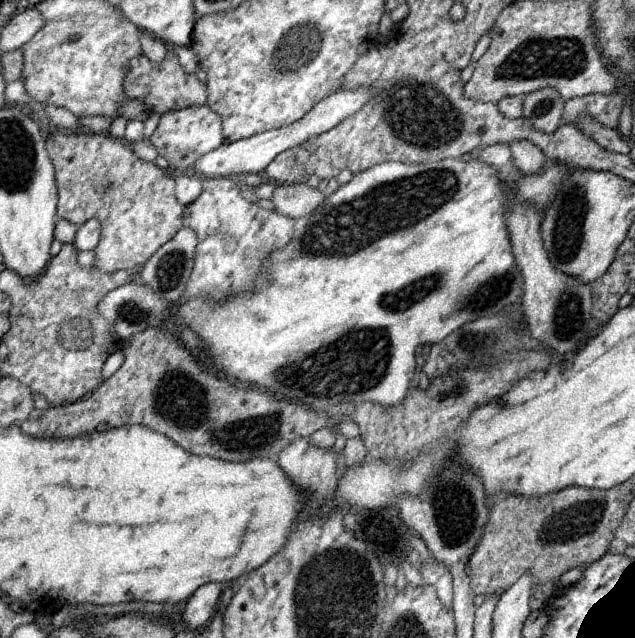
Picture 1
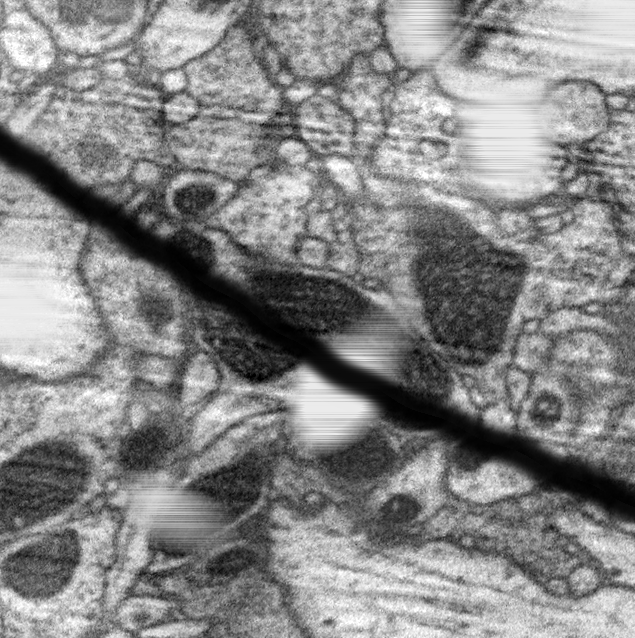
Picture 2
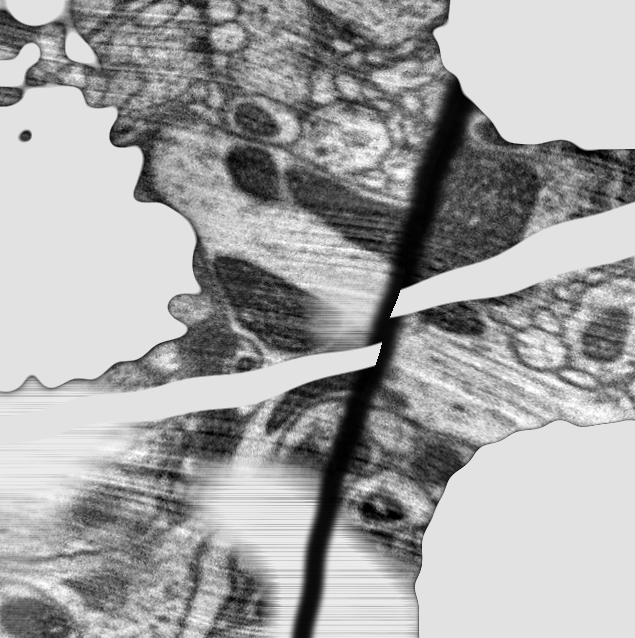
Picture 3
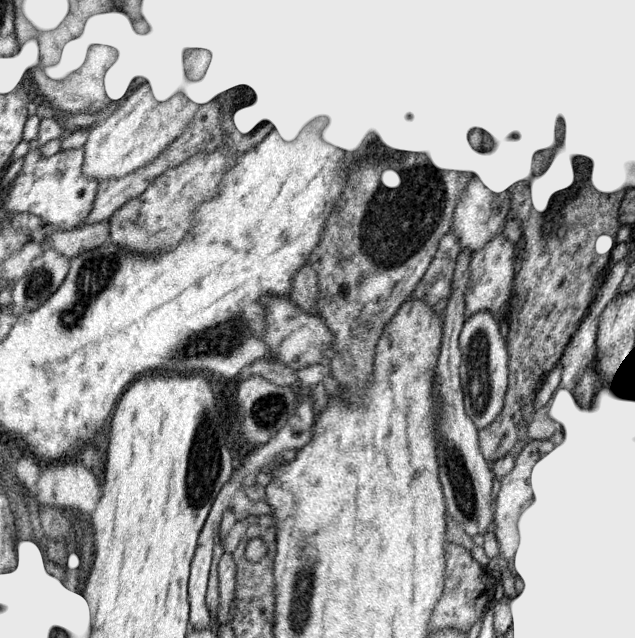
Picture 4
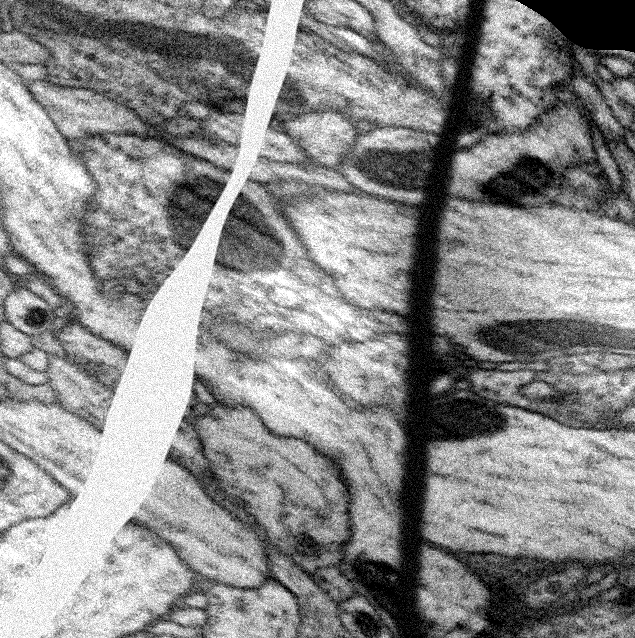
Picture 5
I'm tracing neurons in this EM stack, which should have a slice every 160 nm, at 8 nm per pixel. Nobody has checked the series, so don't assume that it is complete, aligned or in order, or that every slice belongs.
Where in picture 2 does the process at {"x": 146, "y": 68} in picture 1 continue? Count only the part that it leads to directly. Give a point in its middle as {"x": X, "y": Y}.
{"x": 475, "y": 292}

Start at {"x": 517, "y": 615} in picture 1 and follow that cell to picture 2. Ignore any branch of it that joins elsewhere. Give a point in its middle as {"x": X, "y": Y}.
{"x": 174, "y": 631}

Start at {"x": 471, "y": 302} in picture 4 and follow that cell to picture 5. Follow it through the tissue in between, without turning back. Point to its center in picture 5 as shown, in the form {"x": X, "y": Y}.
{"x": 325, "y": 135}

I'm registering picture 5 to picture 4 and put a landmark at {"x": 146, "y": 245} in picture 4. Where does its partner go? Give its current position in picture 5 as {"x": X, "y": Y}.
{"x": 316, "y": 510}

